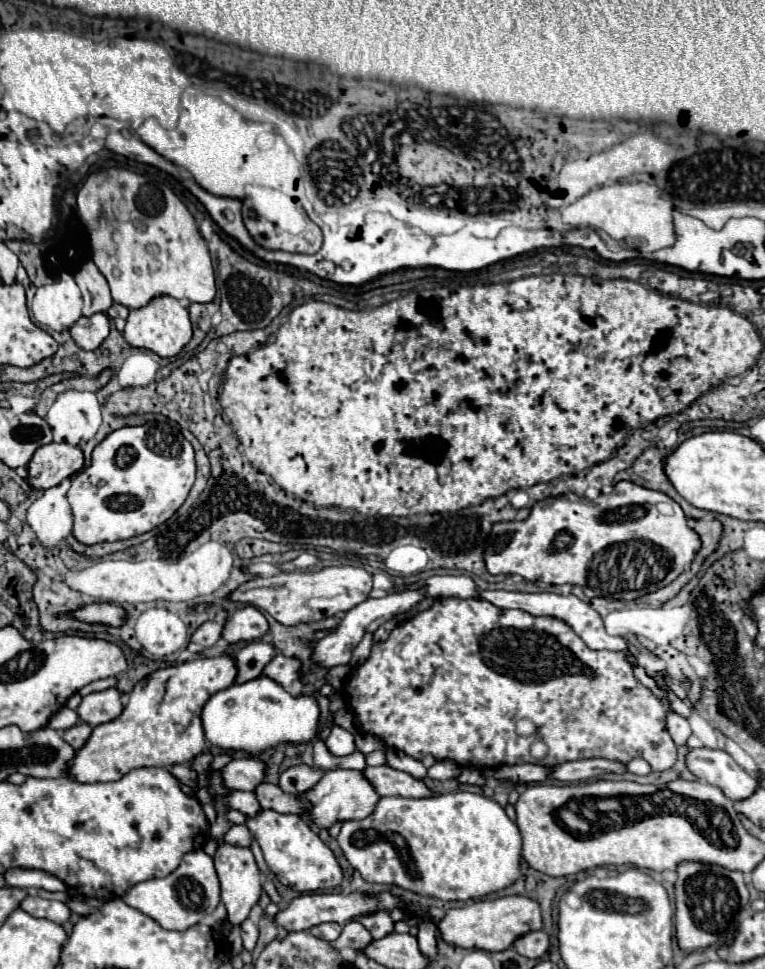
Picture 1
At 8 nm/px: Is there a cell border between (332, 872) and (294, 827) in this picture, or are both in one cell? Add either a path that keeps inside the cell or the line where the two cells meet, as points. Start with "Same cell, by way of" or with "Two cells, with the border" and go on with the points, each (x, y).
Same cell, by way of (329, 866), (309, 852)

